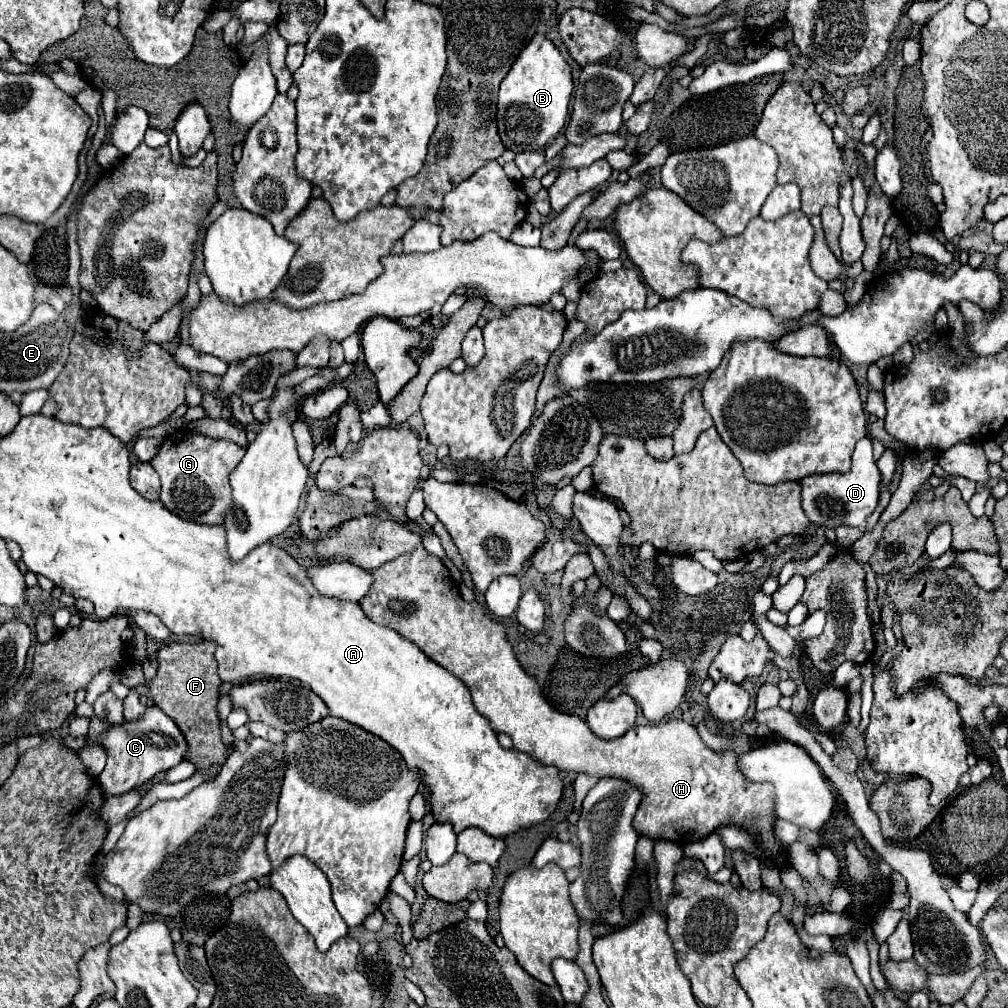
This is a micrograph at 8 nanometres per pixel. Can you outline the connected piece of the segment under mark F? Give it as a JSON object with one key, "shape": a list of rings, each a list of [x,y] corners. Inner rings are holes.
{"shape":[[[201,641],[201,643],[167,643],[159,649],[157,661],[159,669],[153,679],[145,679],[140,663],[132,662],[122,671],[121,682],[133,688],[144,685],[149,689],[155,705],[165,711],[177,727],[183,731],[189,749],[185,759],[193,761],[199,769],[209,769],[213,765],[221,765],[225,759],[227,745],[221,741],[219,733],[219,719],[217,719],[217,699],[219,699],[219,685],[221,679],[217,675],[217,661],[213,657],[215,643]]]}

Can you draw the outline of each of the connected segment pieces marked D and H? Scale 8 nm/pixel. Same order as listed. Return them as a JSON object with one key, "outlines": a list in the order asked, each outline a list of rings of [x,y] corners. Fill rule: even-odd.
{"outlines":[[[[861,439],[855,445],[855,453],[853,453],[853,467],[849,473],[827,473],[827,475],[809,475],[801,481],[801,495],[803,495],[803,509],[807,511],[807,517],[813,519],[813,523],[823,523],[825,519],[829,521],[829,517],[825,515],[827,507],[827,499],[825,495],[831,495],[831,503],[833,503],[833,529],[847,525],[847,527],[855,527],[861,529],[861,533],[865,531],[867,519],[869,515],[875,511],[877,507],[877,499],[879,499],[879,483],[881,483],[881,471],[877,469],[877,461],[873,459],[873,447],[871,447],[871,439]]],[[[423,545],[367,573],[373,577],[373,585],[371,591],[359,601],[365,615],[379,625],[395,629],[401,637],[409,639],[419,649],[423,649],[429,659],[433,659],[443,669],[459,677],[469,687],[477,713],[489,719],[493,731],[507,733],[513,739],[513,749],[527,753],[545,767],[555,765],[559,771],[565,773],[585,773],[597,779],[615,777],[635,785],[641,791],[643,799],[635,813],[633,827],[641,837],[687,845],[693,843],[693,839],[701,839],[701,833],[713,833],[719,825],[729,823],[747,831],[755,839],[759,851],[763,851],[763,857],[767,861],[771,861],[771,857],[781,857],[781,861],[787,861],[789,849],[775,837],[775,789],[769,783],[751,783],[739,771],[737,755],[733,751],[717,753],[709,749],[701,741],[697,729],[685,723],[683,719],[669,719],[661,725],[633,727],[619,739],[603,741],[593,735],[593,731],[587,727],[583,719],[555,711],[541,695],[537,681],[519,667],[513,649],[505,639],[505,627],[501,623],[491,621],[477,601],[467,603],[459,595],[457,585],[449,577],[449,571],[443,565],[443,561],[431,555]]]]}

